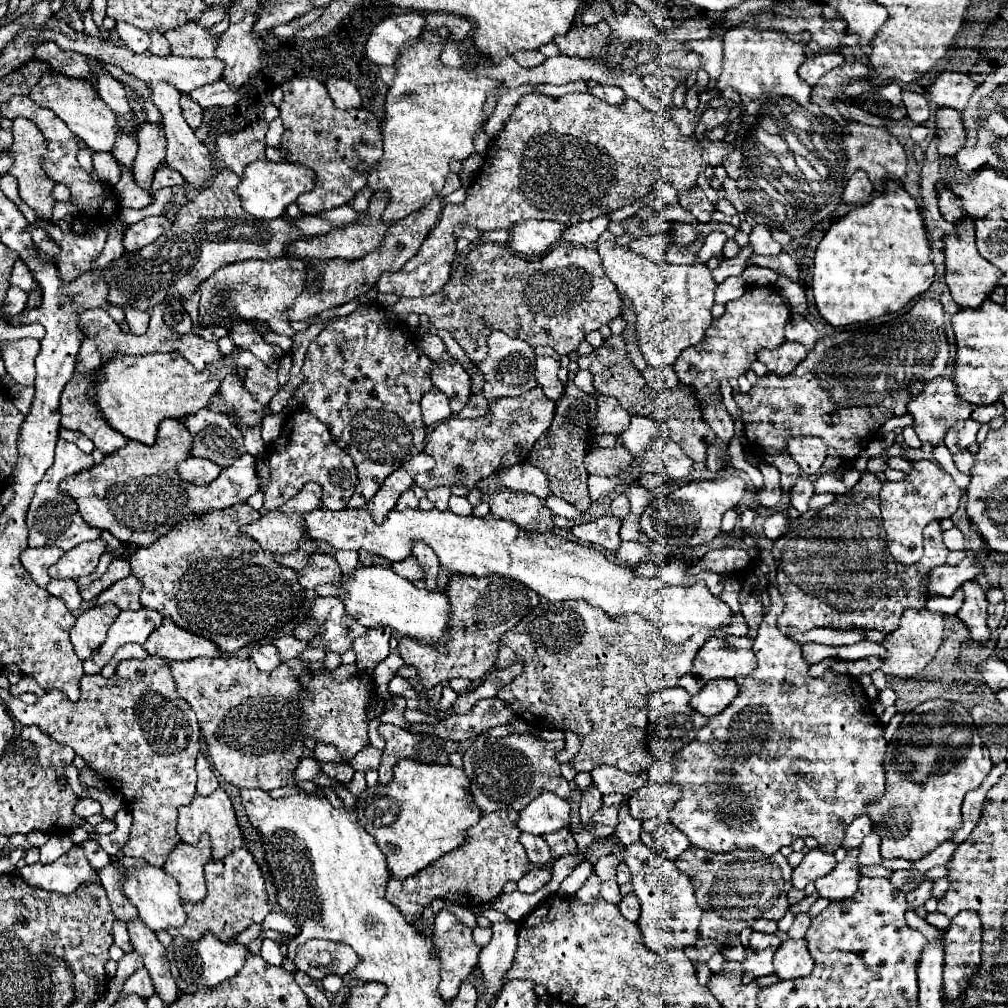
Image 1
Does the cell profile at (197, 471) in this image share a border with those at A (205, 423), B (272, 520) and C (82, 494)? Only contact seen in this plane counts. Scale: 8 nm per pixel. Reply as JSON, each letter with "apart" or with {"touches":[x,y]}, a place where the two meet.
{"A":{"touches":[207,458]},"B":"apart","C":{"touches":[192,483]}}

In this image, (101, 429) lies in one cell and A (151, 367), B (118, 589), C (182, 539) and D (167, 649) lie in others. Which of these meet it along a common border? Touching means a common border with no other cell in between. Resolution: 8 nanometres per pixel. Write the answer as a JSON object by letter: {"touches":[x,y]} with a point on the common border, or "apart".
{"A":{"touches":[101,414]},"B":"apart","C":"apart","D":"apart"}

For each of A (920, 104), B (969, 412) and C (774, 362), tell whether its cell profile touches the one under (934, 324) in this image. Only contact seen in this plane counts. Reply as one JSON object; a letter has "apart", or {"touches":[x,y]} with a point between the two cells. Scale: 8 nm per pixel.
{"A":"apart","B":{"touches":[934,378]},"C":{"touches":[780,374]}}

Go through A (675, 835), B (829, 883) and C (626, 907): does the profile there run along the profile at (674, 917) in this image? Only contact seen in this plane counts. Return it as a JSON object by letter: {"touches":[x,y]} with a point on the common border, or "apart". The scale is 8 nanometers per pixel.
{"A":{"touches":[665,858]},"B":"apart","C":{"touches":[638,904]}}

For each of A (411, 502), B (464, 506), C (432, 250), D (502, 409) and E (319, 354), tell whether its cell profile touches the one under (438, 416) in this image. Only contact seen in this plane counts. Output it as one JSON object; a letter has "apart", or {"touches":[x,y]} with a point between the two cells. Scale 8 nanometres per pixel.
{"A":"apart","B":"apart","C":"apart","D":{"touches":[440,423]},"E":{"touches":[421,410]}}

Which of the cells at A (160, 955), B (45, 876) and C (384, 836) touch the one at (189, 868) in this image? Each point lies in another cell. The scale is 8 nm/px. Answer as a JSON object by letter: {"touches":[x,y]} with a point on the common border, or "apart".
{"A":"apart","B":"apart","C":"apart"}

